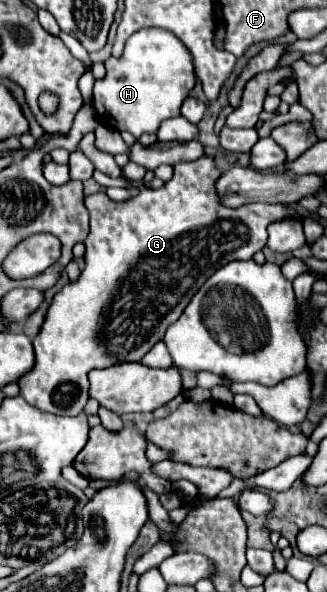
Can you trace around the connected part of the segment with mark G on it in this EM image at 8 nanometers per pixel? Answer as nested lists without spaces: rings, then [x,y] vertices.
[[[202,155],[200,159],[196,161],[182,161],[182,163],[176,163],[174,165],[174,177],[162,187],[162,189],[140,189],[140,193],[130,199],[130,201],[124,201],[124,203],[116,203],[112,201],[106,193],[94,193],[94,195],[88,195],[86,197],[86,209],[90,211],[90,235],[86,237],[84,245],[86,245],[86,269],[80,273],[78,281],[76,283],[68,283],[52,301],[50,309],[48,309],[48,315],[46,315],[46,321],[40,329],[40,333],[34,337],[34,351],[36,351],[36,365],[30,373],[26,373],[18,385],[20,385],[20,393],[22,397],[32,405],[32,407],[38,407],[40,411],[46,411],[46,413],[54,413],[54,415],[68,415],[68,417],[74,417],[78,413],[84,411],[86,403],[88,403],[88,373],[92,369],[104,369],[104,367],[110,367],[110,365],[116,365],[116,363],[126,363],[126,361],[140,361],[150,349],[152,345],[156,345],[168,325],[172,325],[180,315],[182,311],[186,309],[186,305],[190,303],[190,299],[194,297],[194,293],[198,291],[198,287],[202,287],[202,283],[216,271],[220,269],[222,265],[230,263],[230,261],[236,261],[236,259],[252,259],[252,255],[256,251],[260,251],[264,245],[266,245],[266,227],[268,223],[272,221],[278,221],[278,219],[302,219],[300,213],[296,213],[294,209],[286,207],[286,205],[268,205],[268,203],[250,203],[250,205],[242,205],[242,207],[226,207],[218,201],[218,193],[216,193],[216,181],[218,181],[218,175],[222,175],[222,171],[216,167],[214,163],[214,157],[208,157],[208,155]]]

